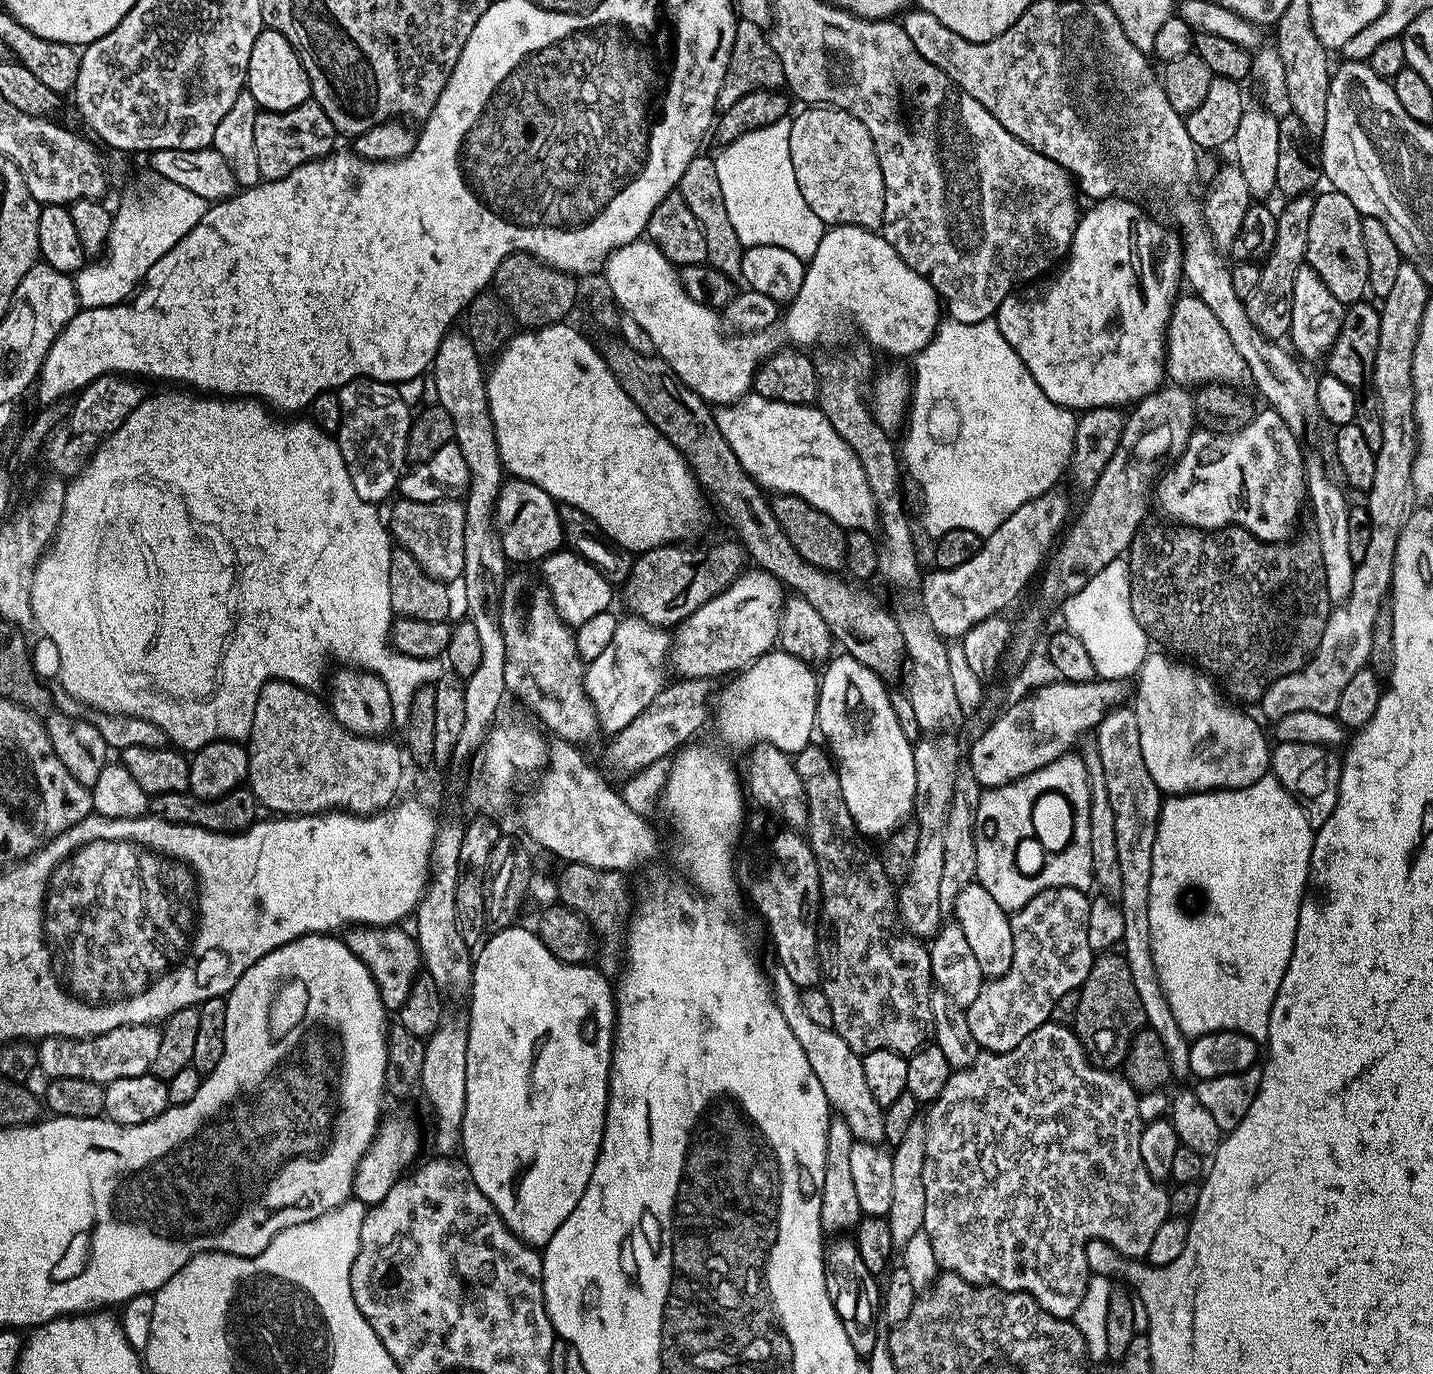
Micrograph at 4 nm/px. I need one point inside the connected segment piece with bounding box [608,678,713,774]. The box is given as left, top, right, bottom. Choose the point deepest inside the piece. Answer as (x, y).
(681, 708)

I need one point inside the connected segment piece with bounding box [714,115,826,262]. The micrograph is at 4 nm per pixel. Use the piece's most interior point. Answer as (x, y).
(763, 202)

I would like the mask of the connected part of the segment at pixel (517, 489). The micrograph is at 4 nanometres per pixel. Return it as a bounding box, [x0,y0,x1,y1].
[496,479,565,566]

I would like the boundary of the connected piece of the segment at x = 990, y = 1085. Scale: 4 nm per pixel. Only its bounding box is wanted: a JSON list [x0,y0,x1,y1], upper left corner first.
[922,1022,1169,1320]

